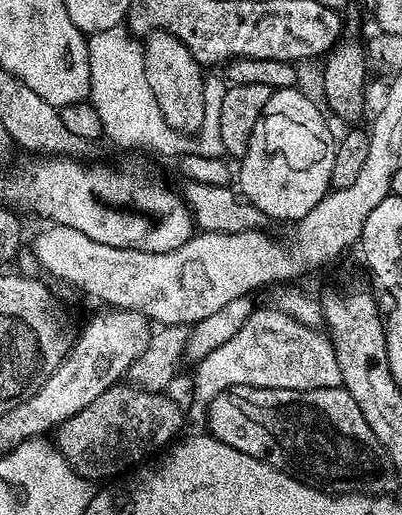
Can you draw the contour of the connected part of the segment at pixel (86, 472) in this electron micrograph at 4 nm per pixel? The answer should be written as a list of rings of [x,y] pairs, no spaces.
[[[116,384],[101,392],[89,408],[81,408],[77,416],[69,416],[69,420],[61,423],[54,431],[53,444],[82,478],[114,479],[172,445],[180,433],[178,430],[182,428],[183,420],[185,422],[184,407],[178,406],[166,393],[142,390],[140,386],[130,384]]]

